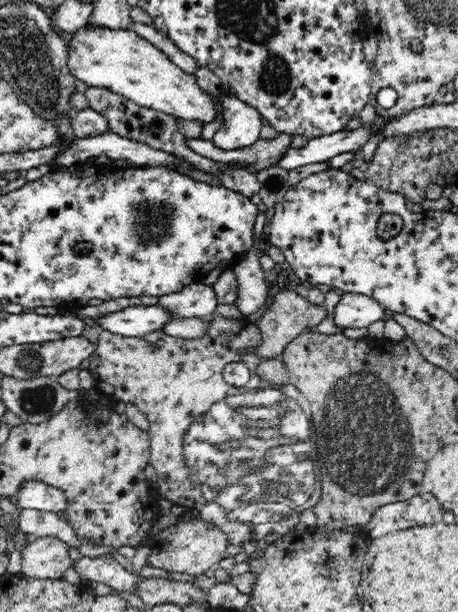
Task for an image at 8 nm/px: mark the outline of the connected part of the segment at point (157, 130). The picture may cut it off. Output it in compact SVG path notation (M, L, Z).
M87 86L84 89L87 92L90 108L104 115L108 120L110 132L117 133L120 137L147 143L154 149L160 149L177 155L178 157L183 157L183 159L191 161L197 171L200 169L201 171L215 171L215 173L220 171L220 162L213 162L211 159L195 154L190 148L188 148L188 146L186 146L186 140L184 140L185 135L179 130L176 120L177 118L173 115L138 106L130 99L110 91L108 88Z

